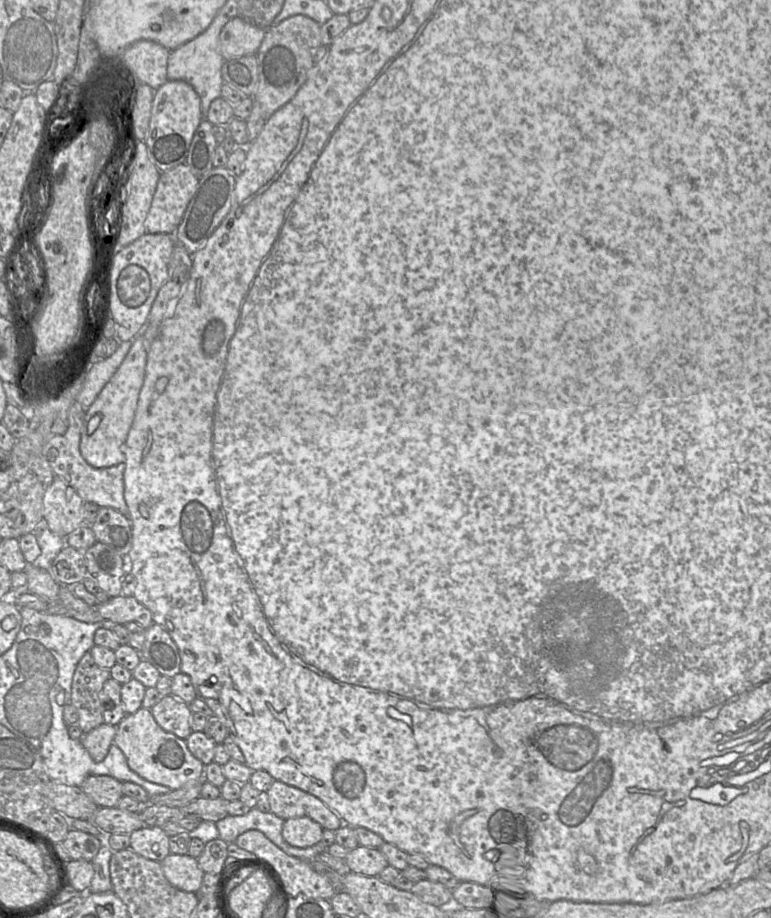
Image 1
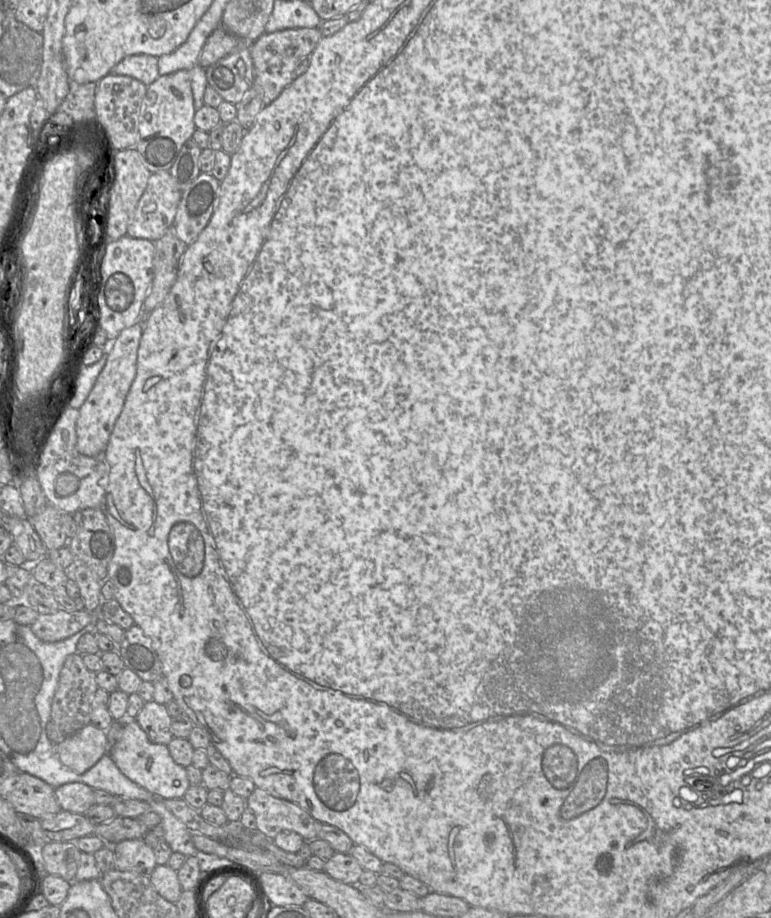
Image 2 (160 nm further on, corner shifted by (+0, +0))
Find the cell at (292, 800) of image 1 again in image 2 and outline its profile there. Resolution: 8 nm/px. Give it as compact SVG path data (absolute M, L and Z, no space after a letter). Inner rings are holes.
M257 788L246 799L256 819L256 829L274 839L282 831L294 831L305 841L318 838L324 823L315 820L296 803L277 798Z

